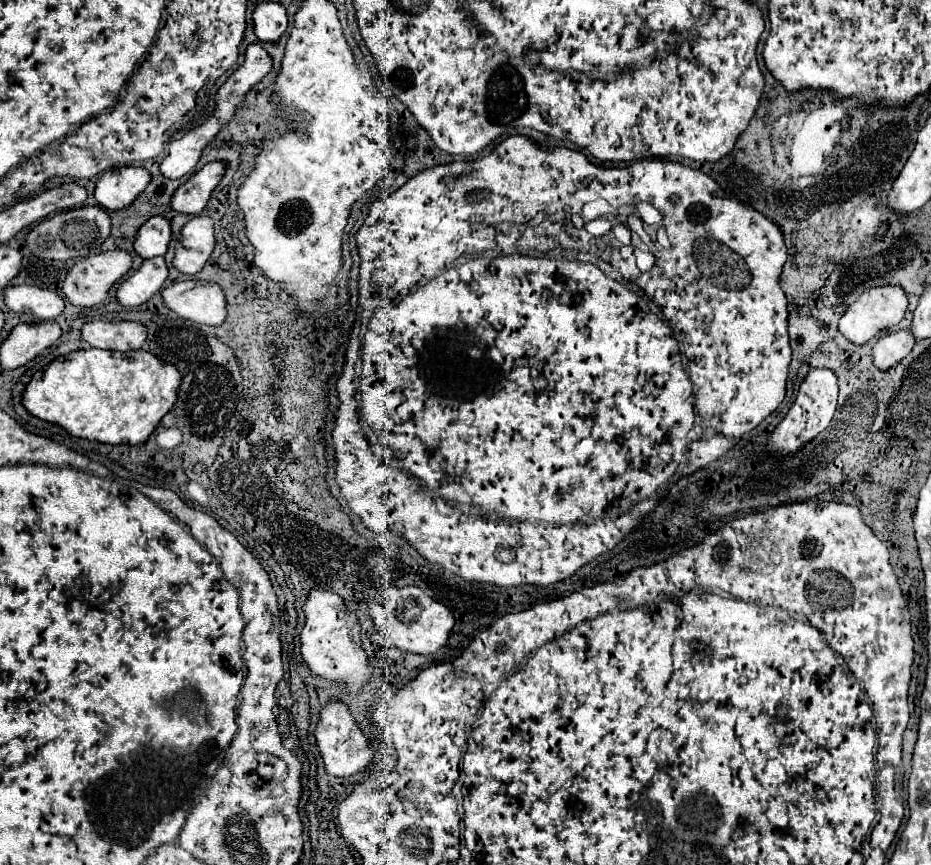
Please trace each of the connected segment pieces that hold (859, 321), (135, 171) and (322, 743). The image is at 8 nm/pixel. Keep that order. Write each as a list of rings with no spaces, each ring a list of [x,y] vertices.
[[[887,284],[887,286],[875,286],[865,290],[857,302],[853,302],[847,312],[843,314],[843,318],[839,320],[839,330],[845,334],[845,338],[853,344],[865,344],[867,340],[871,340],[873,336],[877,336],[881,330],[897,326],[907,310],[907,294],[901,286],[895,284]]]
[[[121,166],[107,170],[95,186],[95,200],[105,210],[127,208],[149,184],[151,174],[141,166]]]
[[[329,700],[327,706],[321,710],[319,724],[317,724],[317,730],[315,730],[315,738],[317,738],[317,748],[319,748],[319,754],[325,762],[327,774],[351,776],[355,772],[365,770],[369,766],[371,758],[373,758],[373,750],[371,750],[367,738],[357,728],[347,704],[339,702],[339,700]]]

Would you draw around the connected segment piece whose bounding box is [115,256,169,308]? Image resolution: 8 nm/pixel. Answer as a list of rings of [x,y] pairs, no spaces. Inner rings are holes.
[[[163,256],[143,260],[141,266],[117,288],[117,302],[125,308],[135,308],[145,304],[155,292],[161,290],[167,280],[169,270],[165,266]]]

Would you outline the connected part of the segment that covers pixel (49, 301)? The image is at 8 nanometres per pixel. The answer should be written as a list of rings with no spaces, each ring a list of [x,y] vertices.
[[[9,286],[5,290],[5,304],[17,314],[33,314],[39,320],[53,320],[65,308],[57,292],[37,286]]]

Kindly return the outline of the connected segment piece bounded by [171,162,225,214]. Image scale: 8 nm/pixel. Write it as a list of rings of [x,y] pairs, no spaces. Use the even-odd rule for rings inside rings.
[[[209,162],[199,172],[195,172],[183,186],[179,186],[171,196],[171,208],[181,214],[199,214],[225,174],[223,162]]]

